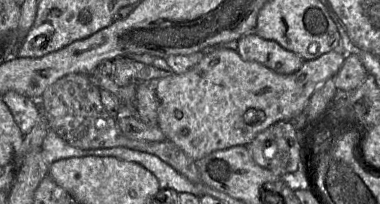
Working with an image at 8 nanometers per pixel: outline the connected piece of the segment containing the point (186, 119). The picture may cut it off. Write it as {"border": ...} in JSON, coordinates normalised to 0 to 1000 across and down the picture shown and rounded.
{"border":[[[576,240],[566,255],[537,270],[537,279],[492,353],[474,368],[458,363],[453,373],[432,377],[405,407],[408,461],[418,495],[413,613],[432,652],[439,691],[447,691],[466,711],[476,735],[482,735],[500,775],[513,789],[524,789],[571,735],[603,730],[618,716],[650,716],[682,652],[700,637],[713,613],[734,593],[766,593],[768,583],[779,578],[808,520],[824,456],[855,397],[879,377],[889,358],[908,294],[908,279],[911,270],[900,250],[874,245],[829,289],[800,299],[792,333],[779,353],[745,368],[724,358],[721,348],[700,333],[697,324],[676,304],[639,294],[621,245]]]}

